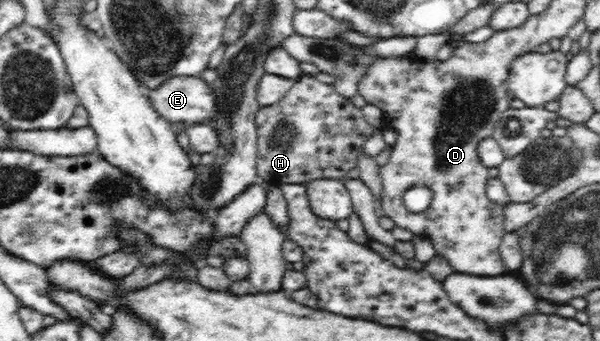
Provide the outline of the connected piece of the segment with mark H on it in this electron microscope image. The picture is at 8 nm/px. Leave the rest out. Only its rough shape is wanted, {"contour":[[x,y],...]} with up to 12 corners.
{"contour":[[304,74],[259,108],[257,173],[343,180],[379,131]]}

